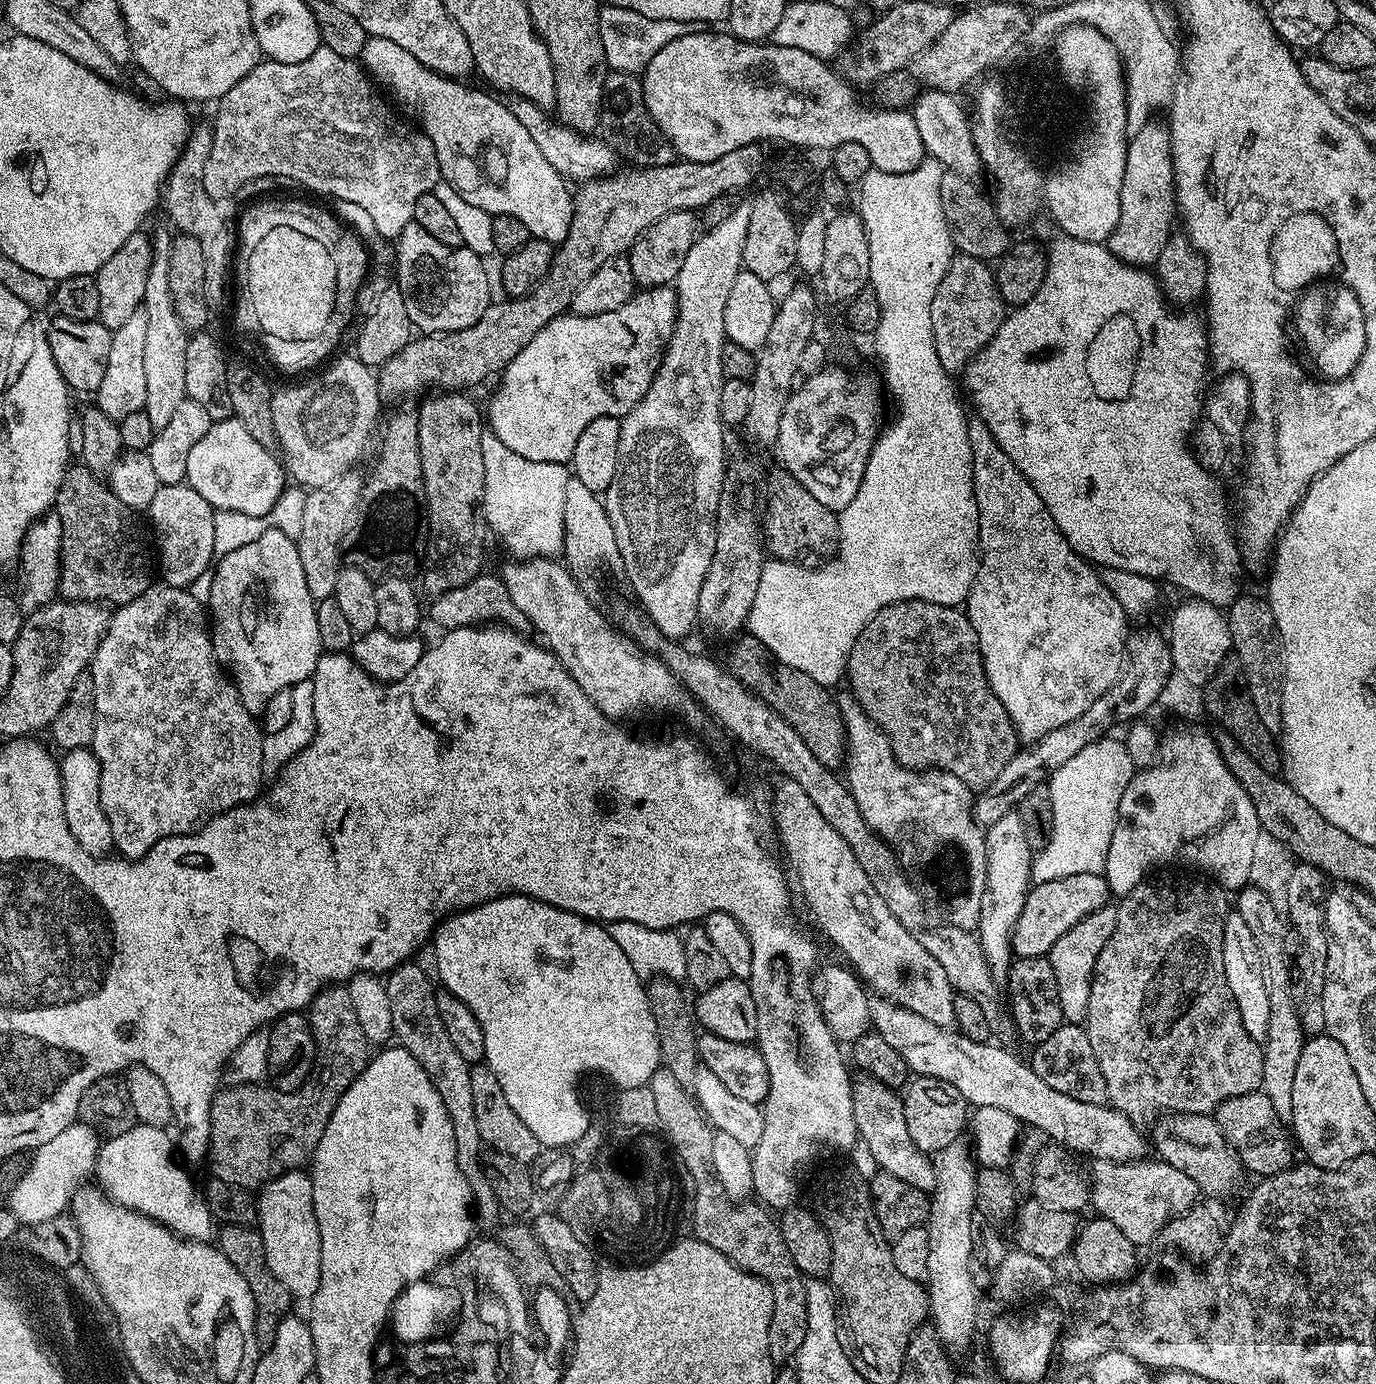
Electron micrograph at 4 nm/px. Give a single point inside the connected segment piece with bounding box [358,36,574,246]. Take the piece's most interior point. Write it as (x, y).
(483, 151)

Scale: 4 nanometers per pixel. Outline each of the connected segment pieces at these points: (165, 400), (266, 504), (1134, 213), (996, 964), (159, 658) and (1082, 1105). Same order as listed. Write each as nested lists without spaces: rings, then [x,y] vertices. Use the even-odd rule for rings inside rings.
[[[167,235],[155,237],[155,255],[152,258],[150,274],[146,278],[146,294],[142,305],[146,314],[146,347],[142,357],[146,370],[144,413],[150,418],[150,426],[155,428],[166,426],[178,402],[186,399],[186,342],[189,333],[182,326],[182,322],[178,322],[178,314],[174,314],[174,298],[170,298],[170,282],[166,275],[169,243]]]
[[[235,418],[215,421],[186,458],[186,483],[217,510],[234,510],[238,514],[265,516],[278,502],[286,487],[286,472],[281,461],[272,457]]]
[[[1159,119],[1149,120],[1142,130],[1131,133],[1126,150],[1126,174],[1122,186],[1122,206],[1118,226],[1114,226],[1114,234],[1106,241],[1113,254],[1135,268],[1148,268],[1155,265],[1158,254],[1166,246],[1166,242],[1174,235],[1172,219],[1178,216],[1176,207],[1176,183],[1174,182],[1174,166],[1172,165],[1172,133],[1167,123],[1159,124]]]
[[[1016,810],[1001,811],[998,822],[987,825],[984,841],[988,851],[988,865],[978,937],[993,978],[997,982],[1004,982],[1009,979],[1014,963],[1012,931],[1018,922],[1018,914],[1022,914],[1022,906],[1026,906],[1030,885],[1033,883],[1034,850],[1026,838],[1026,826],[1022,826],[1022,818]]]
[[[156,582],[151,588],[138,594],[134,602],[119,605],[111,613],[108,628],[104,631],[104,636],[94,654],[90,675],[92,697],[96,707],[96,725],[90,747],[100,763],[100,798],[102,810],[106,814],[106,822],[110,822],[112,846],[121,857],[138,860],[159,840],[165,840],[168,836],[191,834],[205,820],[210,820],[213,816],[221,816],[223,812],[229,812],[230,809],[238,808],[241,804],[250,804],[261,795],[260,783],[265,783],[266,780],[263,772],[261,725],[257,717],[248,712],[246,706],[242,706],[235,684],[217,662],[212,649],[210,620],[206,615],[205,605],[195,601],[188,588],[175,588],[163,582]]]
[[[887,998],[873,999],[870,1014],[874,1031],[882,1038],[886,1038],[886,1042],[890,1042],[890,1046],[894,1046],[898,1054],[902,1054],[902,1058],[916,1076],[942,1078],[942,1082],[950,1082],[950,1086],[956,1087],[958,1094],[962,1094],[962,1098],[966,1098],[969,1105],[976,1108],[998,1106],[998,1110],[1006,1110],[1006,1114],[1014,1114],[1014,1118],[1027,1127],[1029,1124],[1030,1127],[1045,1132],[1049,1141],[1060,1144],[1072,1154],[1081,1152],[1092,1160],[1113,1160],[1116,1163],[1130,1163],[1145,1159],[1144,1136],[1140,1133],[1143,1131],[1132,1123],[1130,1117],[1107,1103],[1091,1105],[1089,1102],[1080,1102],[1077,1098],[1059,1093],[1034,1072],[1031,1063],[1024,1061],[1023,1064],[1014,1053],[999,1048],[996,1042],[986,1044],[974,1042],[963,1036],[955,1027],[943,1028],[934,1022],[928,1022],[926,1018],[922,1018],[922,1014],[914,1014],[908,1008],[901,1008]]]

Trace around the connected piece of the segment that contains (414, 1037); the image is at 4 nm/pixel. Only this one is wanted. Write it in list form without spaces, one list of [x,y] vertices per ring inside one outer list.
[[[416,962],[399,964],[387,973],[384,989],[390,998],[392,1030],[399,1047],[414,1054],[422,1070],[426,1070],[430,1082],[434,1082],[434,1090],[438,1090],[454,1126],[457,1153],[476,1152],[482,1148],[482,1141],[478,1135],[478,1122],[474,1118],[474,1094],[470,1094],[472,1068],[446,1035],[446,1026],[442,1026],[442,1014],[438,1014],[436,1005],[437,989],[432,988],[433,977],[429,976]]]

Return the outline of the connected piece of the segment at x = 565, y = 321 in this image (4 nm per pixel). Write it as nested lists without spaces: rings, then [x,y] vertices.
[[[672,286],[637,291],[621,308],[606,314],[597,316],[565,314],[554,318],[546,326],[542,326],[542,330],[538,330],[538,334],[534,334],[534,338],[530,338],[530,342],[526,342],[526,346],[522,346],[522,350],[518,350],[518,354],[504,367],[503,372],[499,373],[500,385],[497,386],[496,393],[493,394],[492,401],[488,404],[488,412],[486,408],[487,427],[503,444],[510,446],[510,450],[514,450],[514,454],[518,454],[522,458],[530,458],[530,462],[554,462],[567,465],[574,454],[574,446],[578,446],[578,438],[582,438],[582,430],[586,430],[586,426],[590,426],[590,422],[607,416],[622,418],[627,412],[634,410],[634,406],[638,406],[638,402],[644,397],[646,390],[650,390],[650,386],[654,382],[656,371],[660,368],[664,352],[668,349],[668,343],[675,328],[676,289]]]

